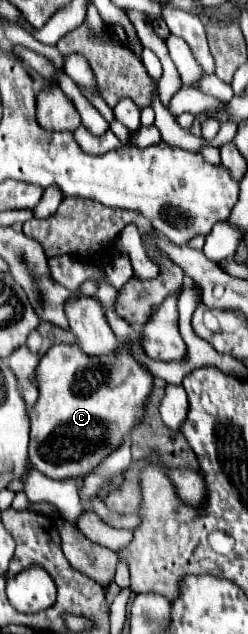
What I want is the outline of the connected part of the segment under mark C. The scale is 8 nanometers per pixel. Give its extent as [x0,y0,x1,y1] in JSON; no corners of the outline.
[29,343,153,479]

